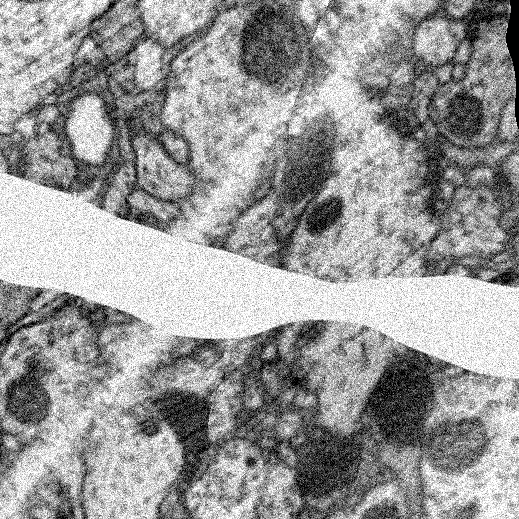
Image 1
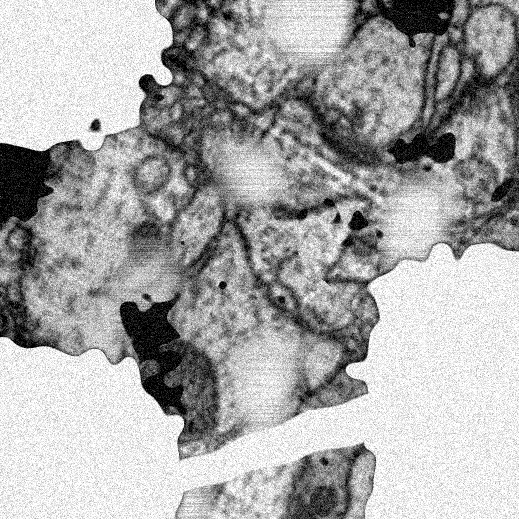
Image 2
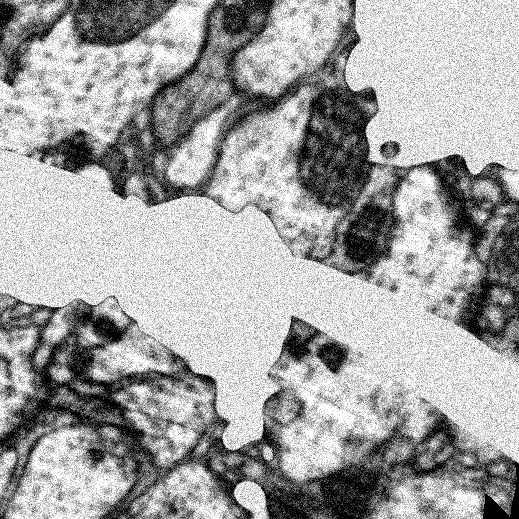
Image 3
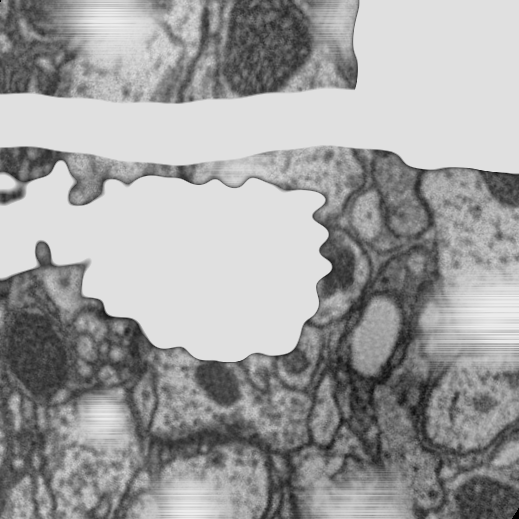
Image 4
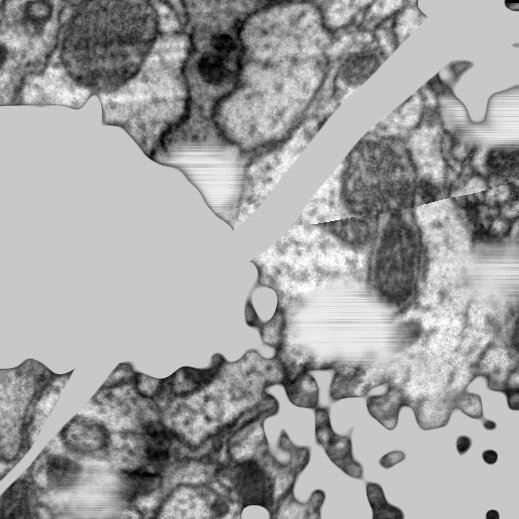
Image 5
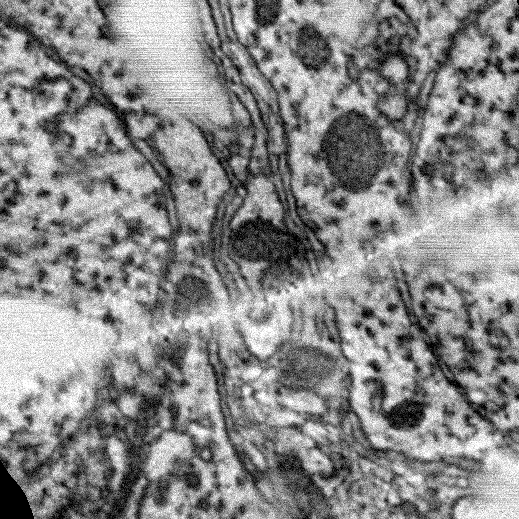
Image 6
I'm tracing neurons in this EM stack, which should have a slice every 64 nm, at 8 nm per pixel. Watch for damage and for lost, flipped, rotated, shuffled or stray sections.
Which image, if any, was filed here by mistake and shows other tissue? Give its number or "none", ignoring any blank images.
6

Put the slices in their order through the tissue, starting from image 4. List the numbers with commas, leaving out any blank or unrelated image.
4, 2, 3, 5, 1

